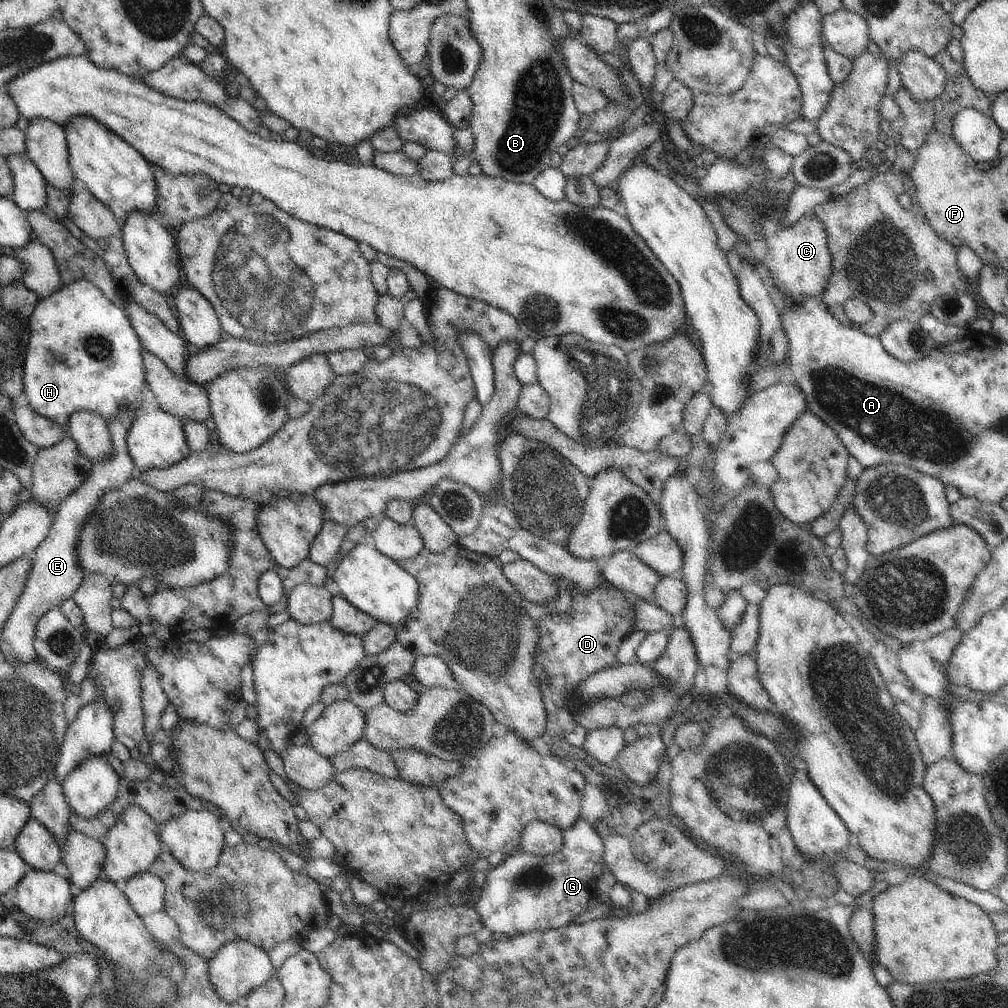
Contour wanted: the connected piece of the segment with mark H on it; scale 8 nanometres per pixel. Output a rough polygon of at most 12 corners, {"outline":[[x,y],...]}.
{"outline":[[87,280],[30,315],[21,399],[136,416],[140,337]]}

